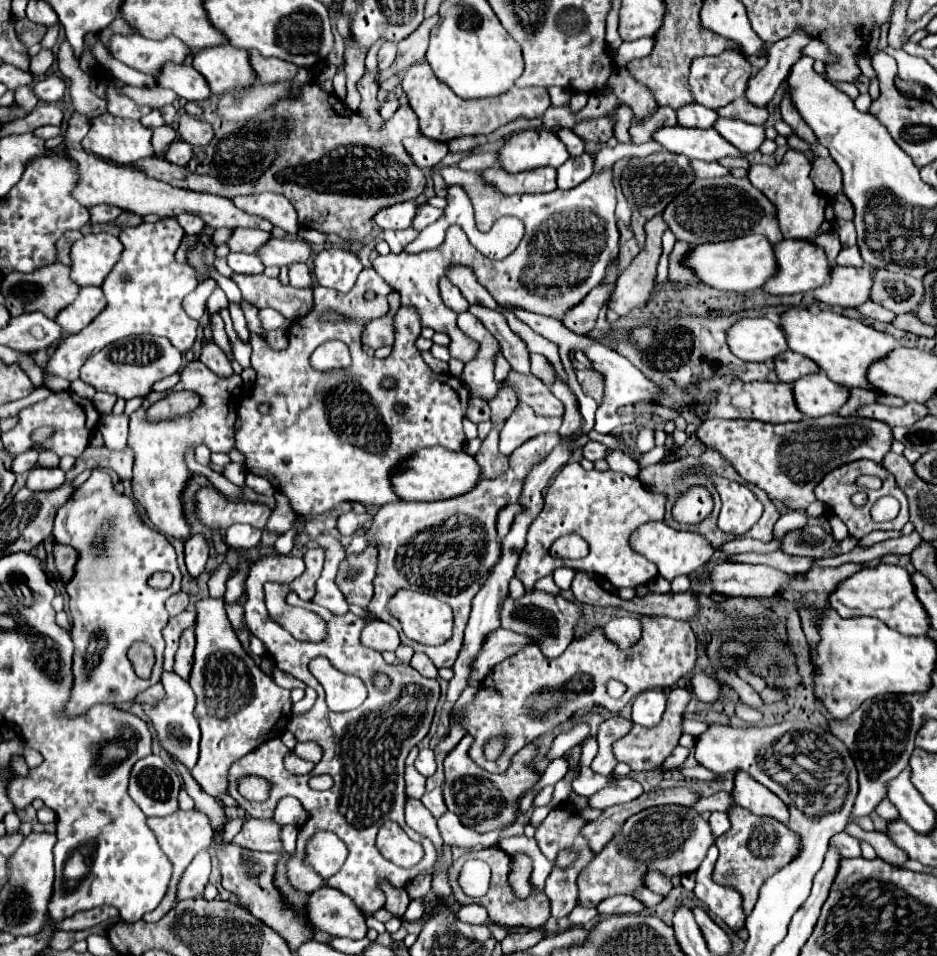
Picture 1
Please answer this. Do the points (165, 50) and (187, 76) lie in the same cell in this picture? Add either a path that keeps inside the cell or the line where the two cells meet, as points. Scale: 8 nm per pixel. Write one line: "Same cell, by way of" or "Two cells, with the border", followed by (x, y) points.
Two cells, with the border (157, 80), (158, 78), (160, 78), (161, 71), (164, 70), (166, 66), (182, 66), (185, 64)

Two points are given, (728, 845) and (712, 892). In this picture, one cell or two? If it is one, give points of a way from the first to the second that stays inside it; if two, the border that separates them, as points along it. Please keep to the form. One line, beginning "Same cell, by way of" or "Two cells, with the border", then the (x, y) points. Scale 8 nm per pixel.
Two cells, with the border (716, 844), (718, 859), (714, 868), (713, 879), (722, 886), (731, 886), (733, 891), (741, 893), (746, 916)

